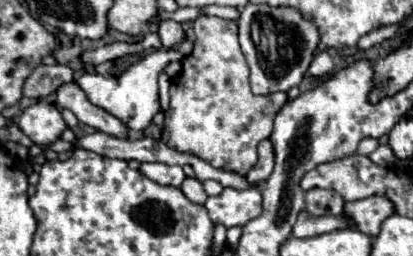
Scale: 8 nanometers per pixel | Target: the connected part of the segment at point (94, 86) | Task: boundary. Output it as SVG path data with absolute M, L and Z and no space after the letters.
M157 50L143 56L141 62L129 66L121 76L101 76L95 72L87 72L77 78L77 84L85 90L89 102L97 104L99 108L107 110L109 114L117 116L123 124L127 124L133 130L143 130L153 120L159 106L159 90L157 90L157 78L163 72L163 68L173 60L183 58L177 50Z

